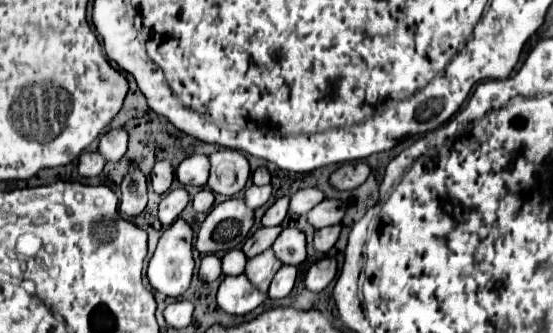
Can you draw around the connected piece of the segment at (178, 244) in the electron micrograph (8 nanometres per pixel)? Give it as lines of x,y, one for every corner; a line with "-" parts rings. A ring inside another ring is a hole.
177,218
167,230
165,234
159,238
159,244
157,244
157,250
153,254
153,258
149,260
149,268
147,268
147,278
149,278
149,284
153,286
153,290
165,294
165,296
171,296
171,298
177,298
181,294
187,292
189,284
191,284
191,274
193,274
193,250
191,250
191,238
193,238
193,232
189,228
189,224
181,218

